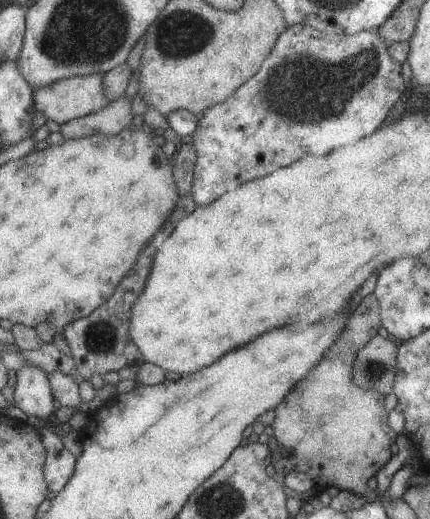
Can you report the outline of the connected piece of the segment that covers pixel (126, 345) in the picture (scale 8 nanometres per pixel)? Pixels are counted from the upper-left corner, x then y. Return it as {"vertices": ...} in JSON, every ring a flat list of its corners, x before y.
{"vertices":[[164,224,158,230,158,234,154,234,154,238,147,242,140,251,132,270,129,270,128,274,120,279,111,296,98,308,95,308,87,317,73,320,60,329,70,349,76,370,83,380,88,380,90,375,94,373,102,376,105,372,116,372,121,367,141,363,140,351,134,346,128,334,130,309,143,291,146,279,151,273,156,246,160,246,164,242,164,238,170,234,170,230,172,230,172,226]]}

